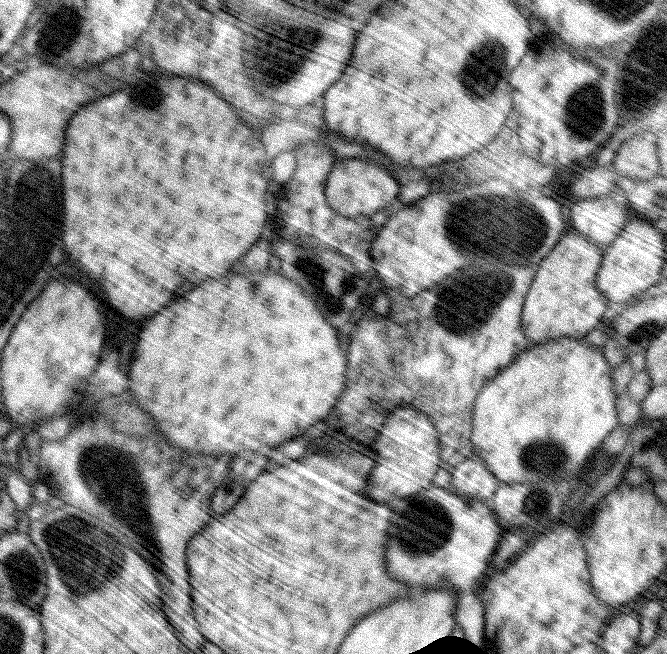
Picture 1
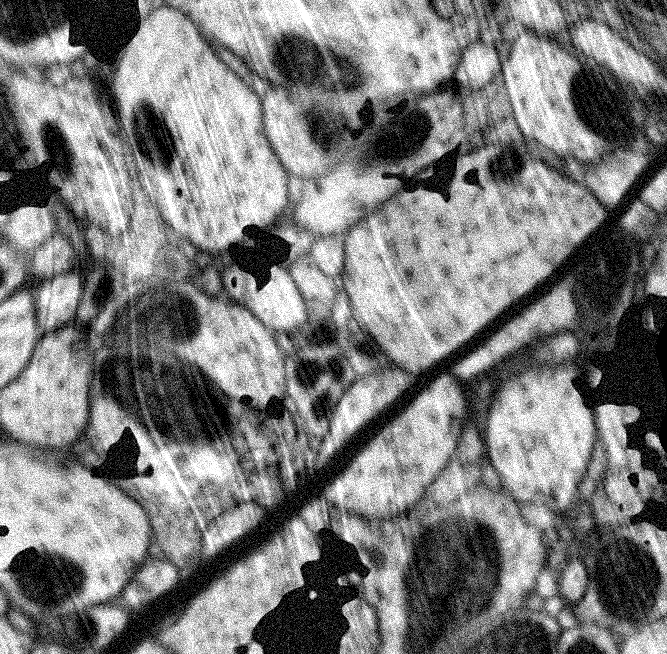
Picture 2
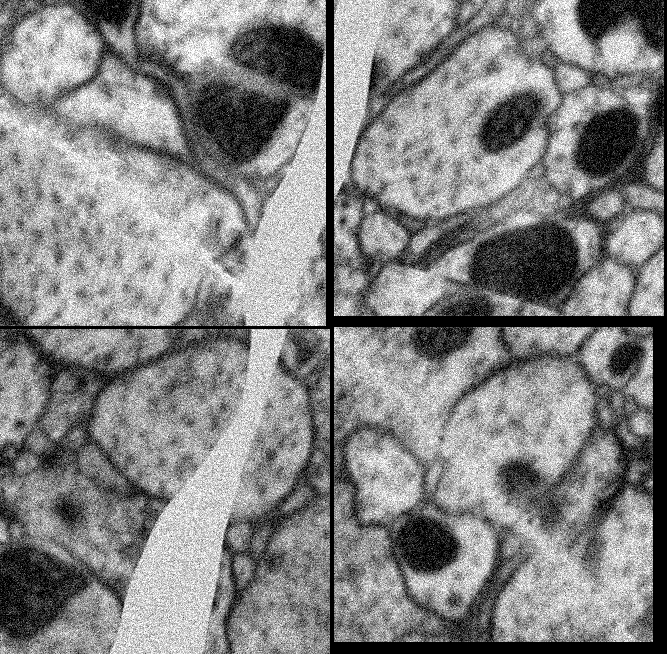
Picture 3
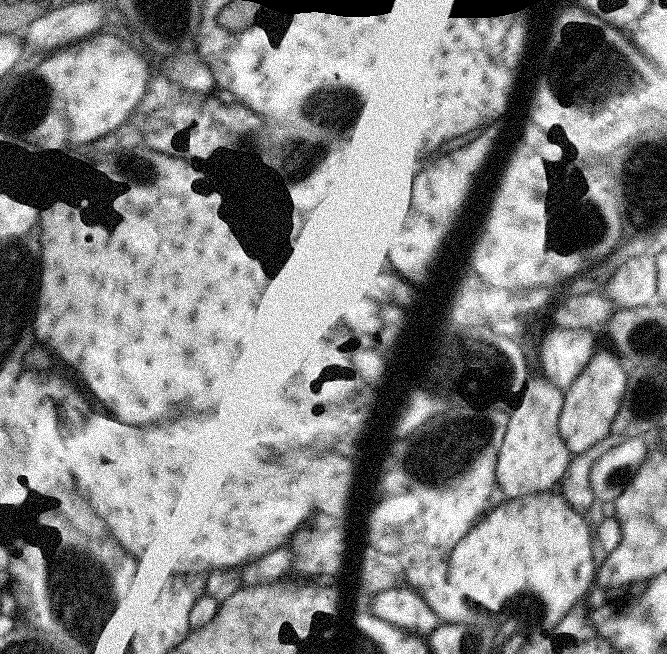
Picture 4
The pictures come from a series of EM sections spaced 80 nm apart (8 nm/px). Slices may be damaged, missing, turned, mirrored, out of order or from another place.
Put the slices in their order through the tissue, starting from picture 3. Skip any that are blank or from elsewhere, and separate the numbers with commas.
3, 1, 4, 2

